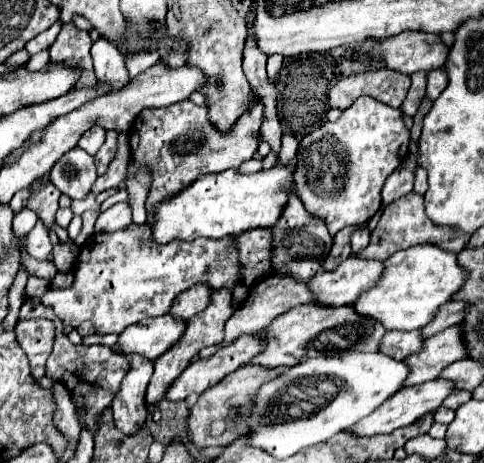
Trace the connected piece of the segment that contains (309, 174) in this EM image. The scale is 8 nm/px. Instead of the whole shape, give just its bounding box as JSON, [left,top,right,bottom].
[296,97,410,235]

